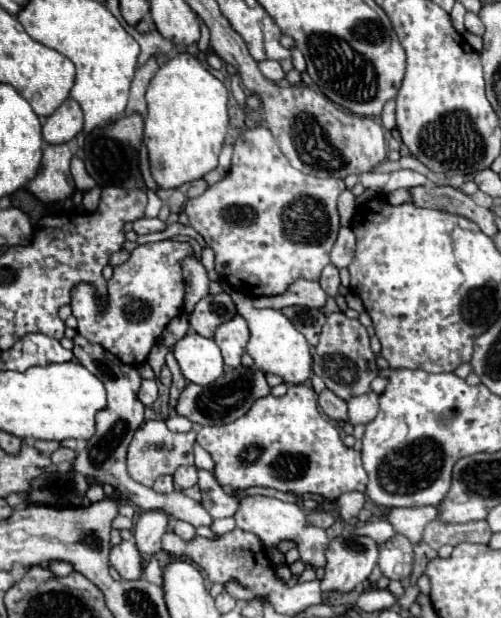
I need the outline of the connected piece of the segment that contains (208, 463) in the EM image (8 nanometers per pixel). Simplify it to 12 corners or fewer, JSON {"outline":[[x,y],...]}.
{"outline":[[194,445],[196,469],[214,471],[214,461],[208,451]]}

